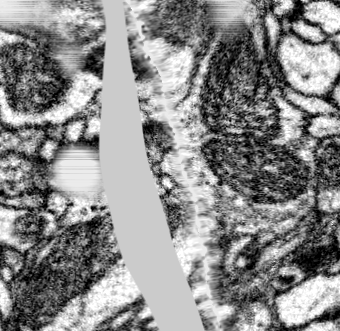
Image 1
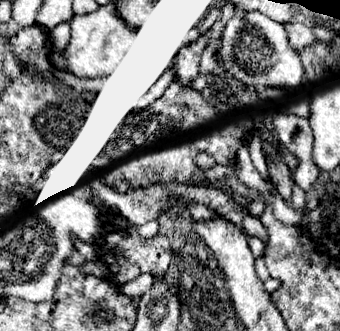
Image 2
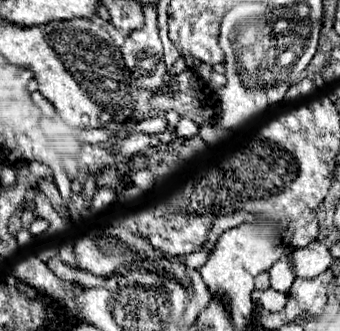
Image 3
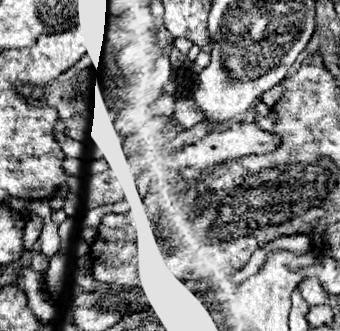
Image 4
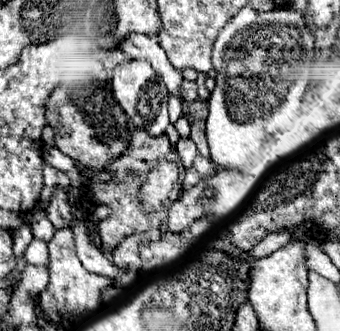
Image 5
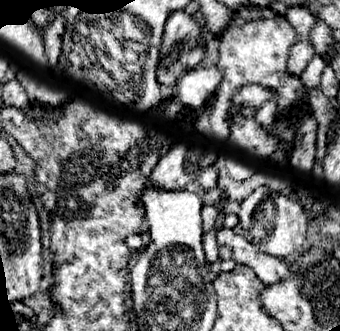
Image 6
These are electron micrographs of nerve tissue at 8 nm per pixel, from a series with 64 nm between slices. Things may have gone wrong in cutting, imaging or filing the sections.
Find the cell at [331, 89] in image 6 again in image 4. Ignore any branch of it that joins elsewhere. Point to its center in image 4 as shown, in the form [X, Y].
[34, 227]

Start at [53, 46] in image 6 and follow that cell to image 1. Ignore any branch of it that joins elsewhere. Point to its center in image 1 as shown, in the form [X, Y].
[321, 125]

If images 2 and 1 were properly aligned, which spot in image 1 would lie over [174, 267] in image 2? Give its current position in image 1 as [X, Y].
[84, 228]

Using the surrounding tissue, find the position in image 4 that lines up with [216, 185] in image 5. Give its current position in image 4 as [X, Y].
[185, 149]

